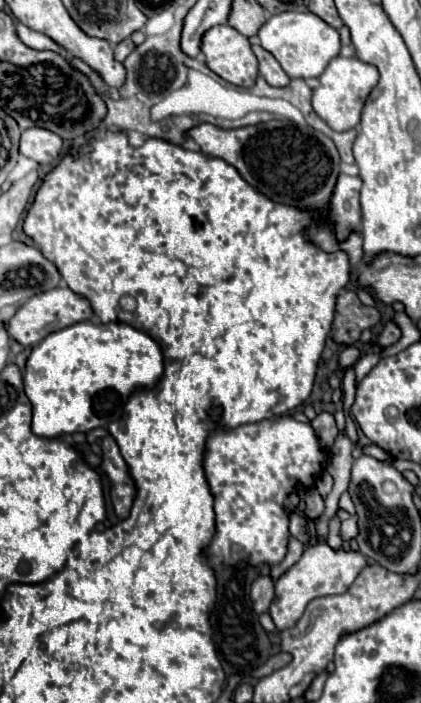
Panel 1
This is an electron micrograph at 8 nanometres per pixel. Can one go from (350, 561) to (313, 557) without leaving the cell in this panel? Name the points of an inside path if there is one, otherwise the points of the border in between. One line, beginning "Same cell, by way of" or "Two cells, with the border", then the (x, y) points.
Same cell, by way of (332, 561)

